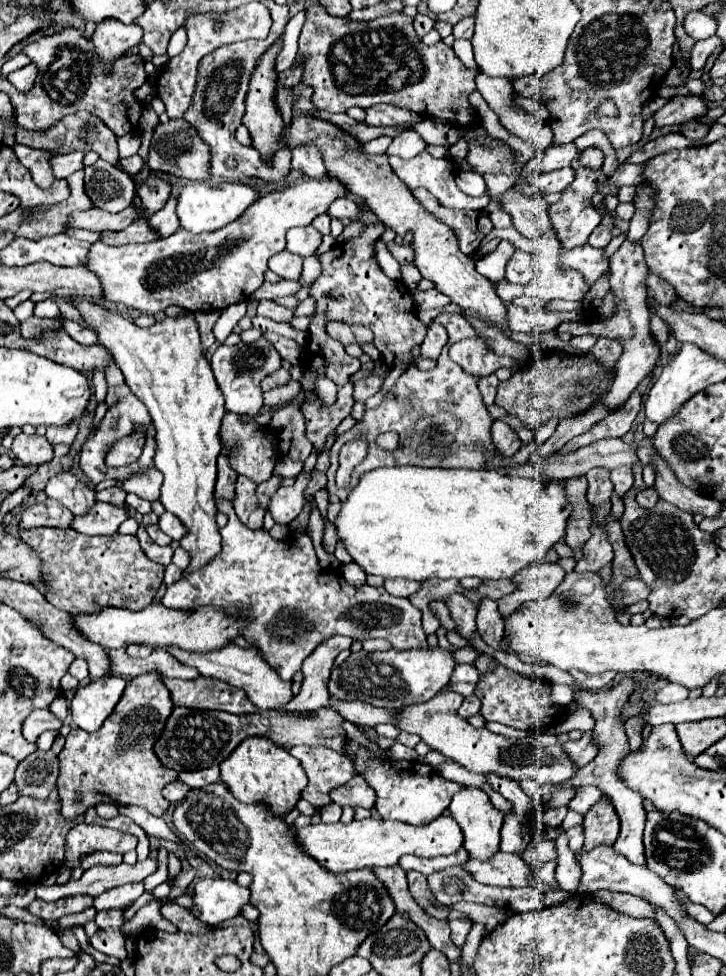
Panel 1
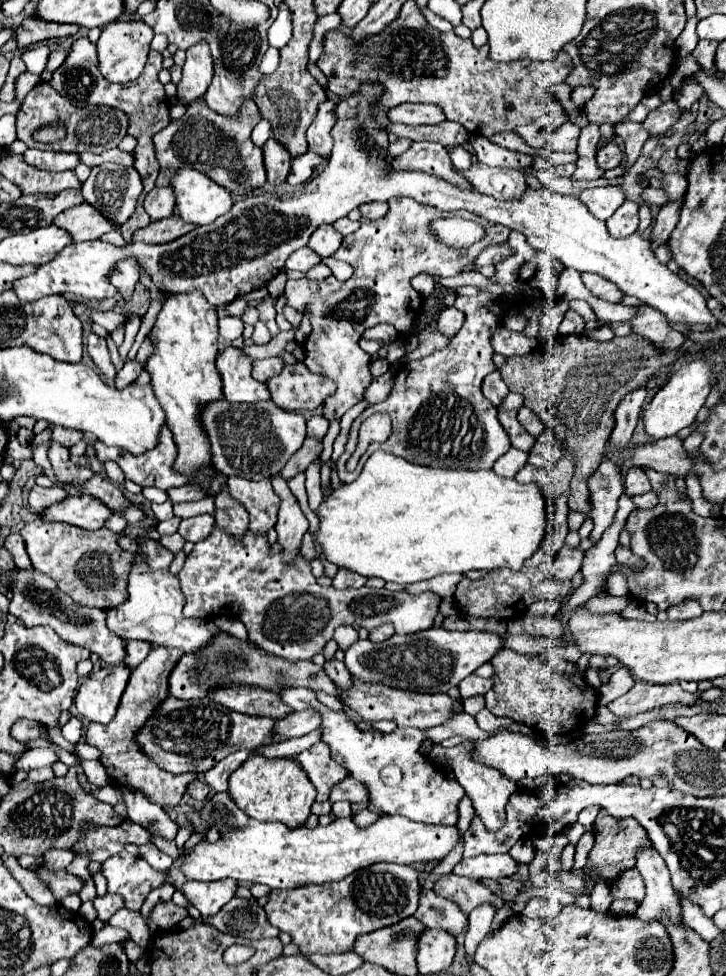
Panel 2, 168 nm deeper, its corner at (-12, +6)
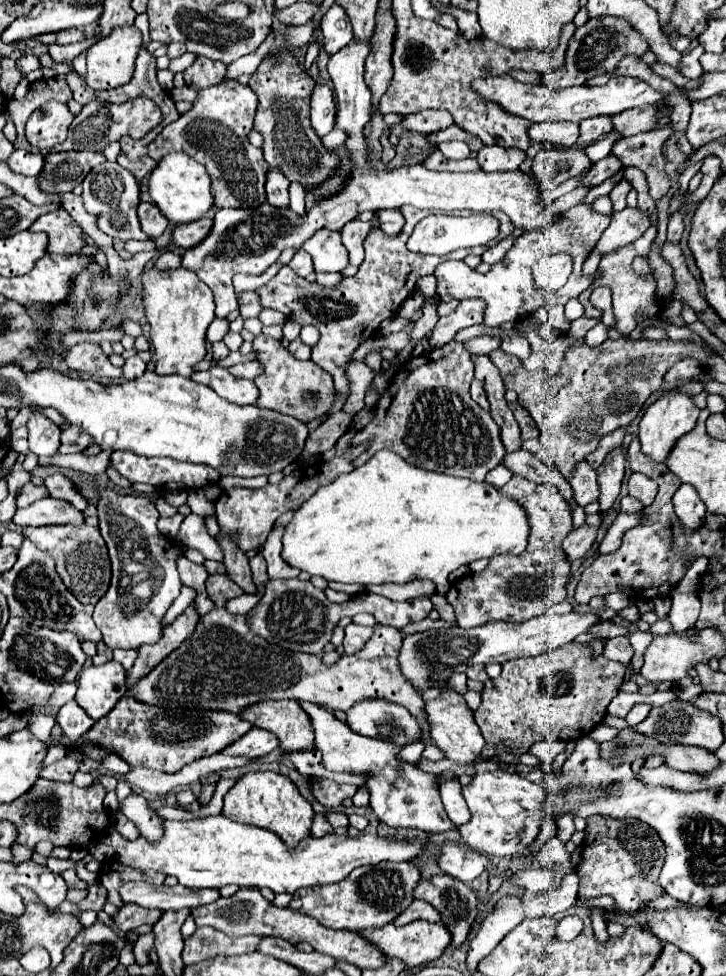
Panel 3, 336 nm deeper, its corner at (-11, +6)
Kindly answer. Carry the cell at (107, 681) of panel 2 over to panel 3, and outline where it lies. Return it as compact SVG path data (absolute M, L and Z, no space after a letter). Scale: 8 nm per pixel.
M111 660L103 666L85 666L79 672L75 702L93 718L99 720L111 712L115 702L125 694L125 670Z

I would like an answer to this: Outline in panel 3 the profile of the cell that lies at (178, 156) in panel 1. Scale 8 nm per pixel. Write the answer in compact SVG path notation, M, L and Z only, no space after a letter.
M237 80L199 90L199 98L193 102L193 108L181 114L179 120L165 126L155 142L149 144L149 156L159 162L169 152L191 154L211 176L211 194L215 194L217 208L261 206L265 202L267 162L263 158L263 150L251 146L247 140L247 134L253 128L255 110L255 92Z

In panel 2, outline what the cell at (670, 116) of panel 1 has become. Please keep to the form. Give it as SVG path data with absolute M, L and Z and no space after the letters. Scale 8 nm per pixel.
M674 100L664 102L662 106L658 106L656 110L652 110L648 114L648 118L644 120L644 128L650 134L664 134L672 124L676 124L680 120L684 112L678 108L678 104Z

